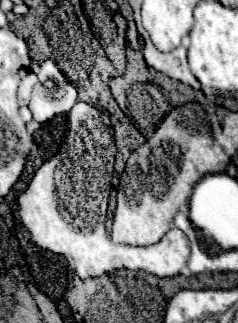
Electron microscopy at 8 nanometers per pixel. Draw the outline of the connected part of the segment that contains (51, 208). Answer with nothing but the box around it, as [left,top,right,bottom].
[18,101,190,279]

